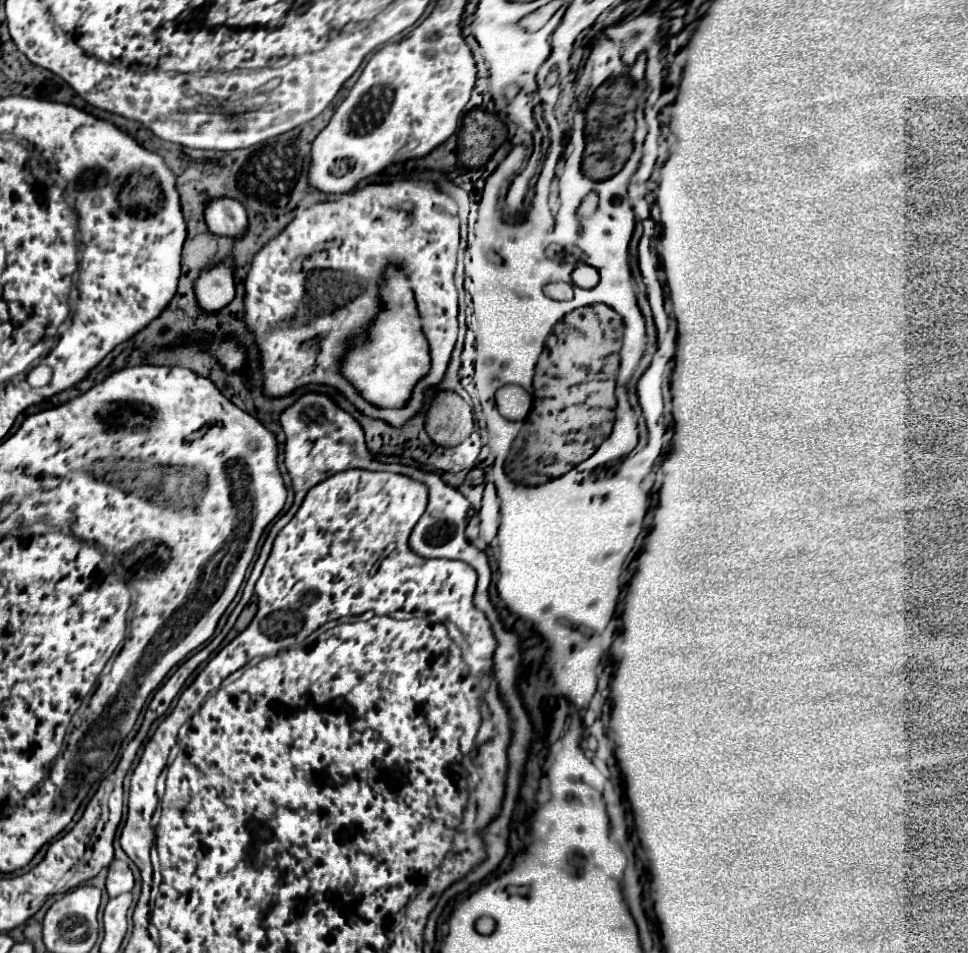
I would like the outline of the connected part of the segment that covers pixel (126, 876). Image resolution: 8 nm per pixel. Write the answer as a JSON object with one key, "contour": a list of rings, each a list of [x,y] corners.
{"contour":[[[114,860],[108,868],[108,878],[106,878],[106,890],[110,898],[116,898],[124,892],[130,892],[134,888],[134,876],[132,870],[128,868],[126,862]]]}

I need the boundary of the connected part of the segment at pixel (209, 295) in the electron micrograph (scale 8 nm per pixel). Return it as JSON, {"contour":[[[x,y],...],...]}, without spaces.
{"contour":[[[224,262],[206,274],[200,274],[196,280],[196,298],[206,312],[214,312],[216,308],[224,308],[234,298],[234,282],[232,282],[232,262]]]}

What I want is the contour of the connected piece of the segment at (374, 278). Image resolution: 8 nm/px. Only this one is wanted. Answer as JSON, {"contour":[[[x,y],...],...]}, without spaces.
{"contour":[[[402,180],[402,182],[394,182],[394,184],[368,184],[368,186],[358,186],[358,190],[354,194],[346,194],[338,200],[332,200],[332,202],[324,202],[324,204],[316,204],[312,208],[308,208],[306,212],[302,212],[300,216],[296,216],[290,226],[280,232],[280,236],[272,242],[268,242],[254,258],[252,262],[252,270],[248,272],[248,278],[246,278],[246,324],[254,330],[256,334],[256,344],[260,348],[260,360],[262,360],[262,368],[264,368],[264,392],[268,396],[288,396],[290,392],[294,392],[296,388],[300,386],[306,386],[306,384],[326,384],[326,386],[332,386],[336,390],[342,390],[342,394],[350,400],[350,402],[356,402],[358,398],[352,394],[352,384],[342,378],[342,372],[340,372],[340,364],[342,360],[346,358],[348,354],[348,348],[354,346],[354,340],[364,336],[368,332],[368,326],[370,322],[374,322],[374,318],[382,312],[382,286],[380,286],[380,280],[384,278],[384,272],[392,266],[392,268],[398,268],[406,274],[406,278],[410,280],[412,284],[412,292],[414,292],[414,300],[416,300],[416,310],[418,310],[418,320],[420,320],[420,328],[430,344],[430,372],[426,374],[426,378],[422,378],[422,382],[418,380],[418,384],[414,386],[412,394],[410,394],[410,414],[398,414],[398,416],[378,416],[380,420],[386,420],[386,422],[392,422],[394,426],[402,426],[406,420],[410,420],[428,400],[430,392],[438,386],[438,382],[442,380],[444,376],[444,370],[448,366],[448,360],[450,360],[450,354],[454,350],[454,344],[456,344],[456,334],[458,334],[458,292],[456,292],[456,286],[454,286],[454,270],[456,270],[456,252],[458,252],[458,244],[460,244],[460,220],[458,220],[458,206],[456,202],[438,192],[434,188],[434,184],[430,182],[414,182],[414,180]]]}

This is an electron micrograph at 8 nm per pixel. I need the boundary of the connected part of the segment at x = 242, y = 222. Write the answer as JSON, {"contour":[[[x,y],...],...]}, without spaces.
{"contour":[[[220,198],[218,202],[210,202],[206,210],[206,224],[216,236],[226,236],[232,240],[240,240],[248,234],[246,208],[236,200]]]}

